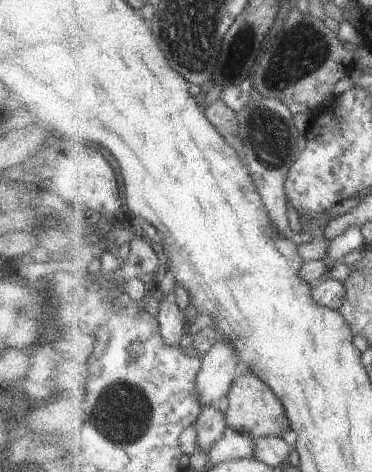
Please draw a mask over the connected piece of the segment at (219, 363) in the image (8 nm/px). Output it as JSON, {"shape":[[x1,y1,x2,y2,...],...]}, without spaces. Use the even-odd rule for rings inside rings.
{"shape":[[222,336,201,358,202,366,196,377,196,392,203,407,216,404,221,397,228,395,241,368,234,347]]}

